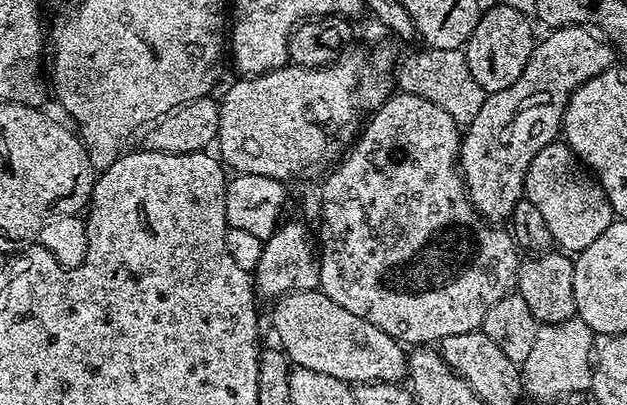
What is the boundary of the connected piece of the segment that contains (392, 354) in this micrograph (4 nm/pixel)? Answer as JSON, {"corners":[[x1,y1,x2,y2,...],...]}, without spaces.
{"corners":[[321,289,294,290,291,294,282,295,273,306,277,345,294,366,324,372,351,384,401,383,407,377,408,354,403,343,376,328,376,324,360,320,360,316,348,312,348,308,340,308,340,304,336,304,336,300,328,300]]}

